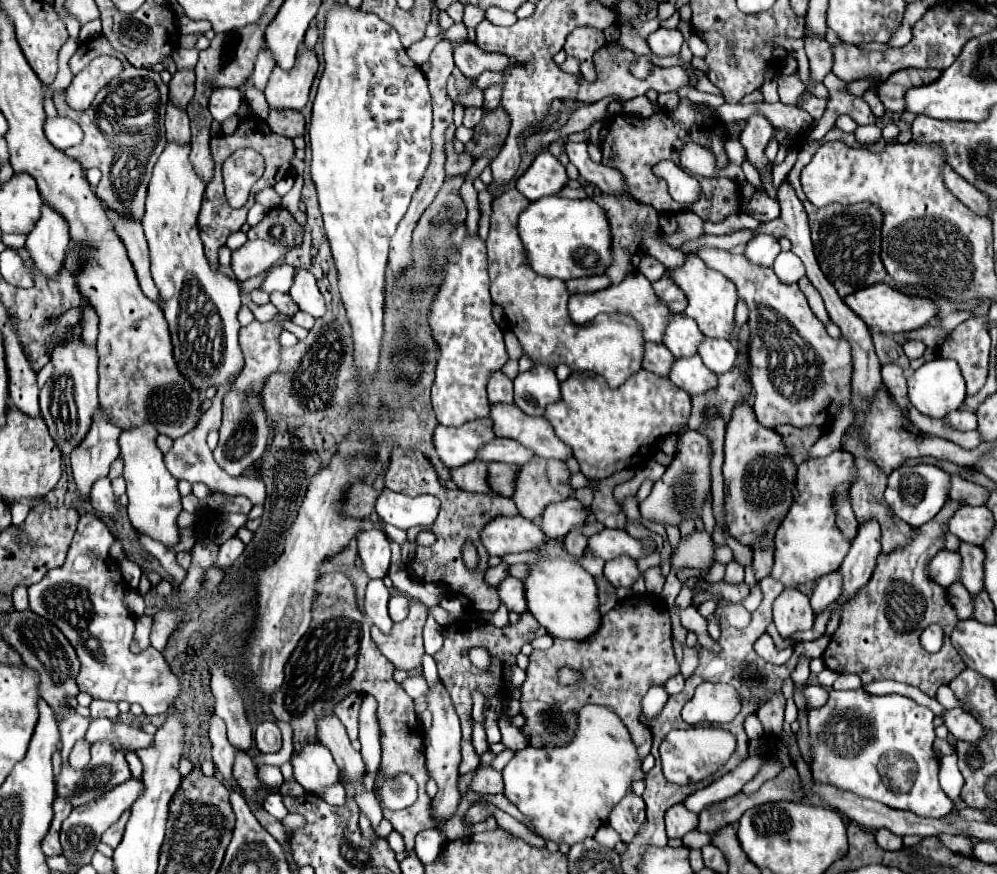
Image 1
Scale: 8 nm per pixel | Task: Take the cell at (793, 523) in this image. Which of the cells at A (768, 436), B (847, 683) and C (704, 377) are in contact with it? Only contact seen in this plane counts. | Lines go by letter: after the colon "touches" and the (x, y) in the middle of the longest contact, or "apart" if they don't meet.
A: touches (795, 475)
B: apart
C: apart

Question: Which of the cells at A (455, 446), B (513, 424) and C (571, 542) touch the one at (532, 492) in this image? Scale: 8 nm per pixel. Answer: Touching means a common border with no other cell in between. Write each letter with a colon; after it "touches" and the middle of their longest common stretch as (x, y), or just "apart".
A: apart
B: touches (549, 457)
C: apart

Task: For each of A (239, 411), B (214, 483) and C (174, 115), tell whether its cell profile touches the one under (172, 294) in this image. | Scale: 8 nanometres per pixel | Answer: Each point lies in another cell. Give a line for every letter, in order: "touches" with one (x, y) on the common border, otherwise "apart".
A: touches (240, 349)
B: touches (228, 378)
C: touches (178, 141)

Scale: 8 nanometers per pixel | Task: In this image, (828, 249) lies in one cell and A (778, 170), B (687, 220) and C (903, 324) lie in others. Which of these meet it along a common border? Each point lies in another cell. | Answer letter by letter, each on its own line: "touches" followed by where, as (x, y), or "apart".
A: touches (794, 162)
B: apart
C: touches (862, 288)

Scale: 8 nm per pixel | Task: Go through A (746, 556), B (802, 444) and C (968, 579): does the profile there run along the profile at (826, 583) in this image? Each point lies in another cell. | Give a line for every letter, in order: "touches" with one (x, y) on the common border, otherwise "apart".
A: apart
B: apart
C: apart

